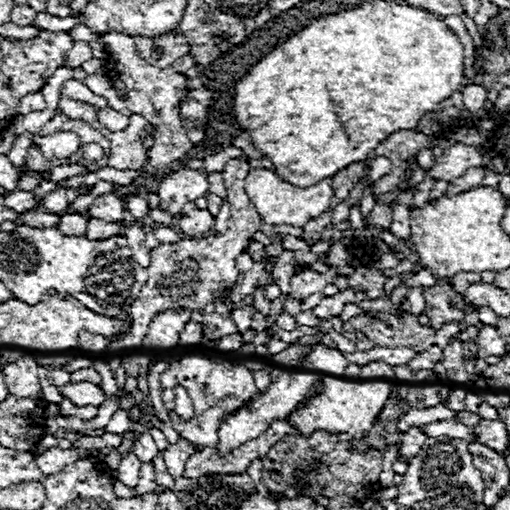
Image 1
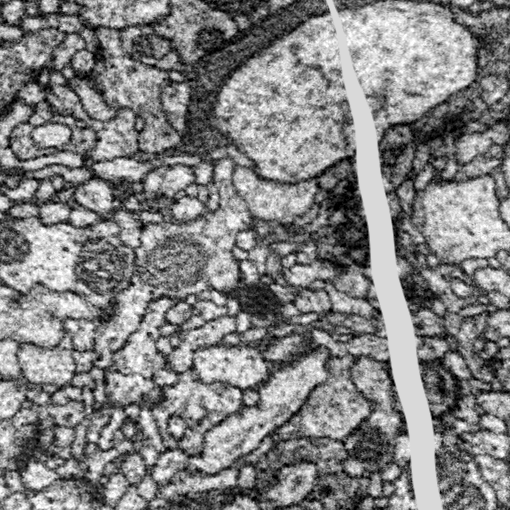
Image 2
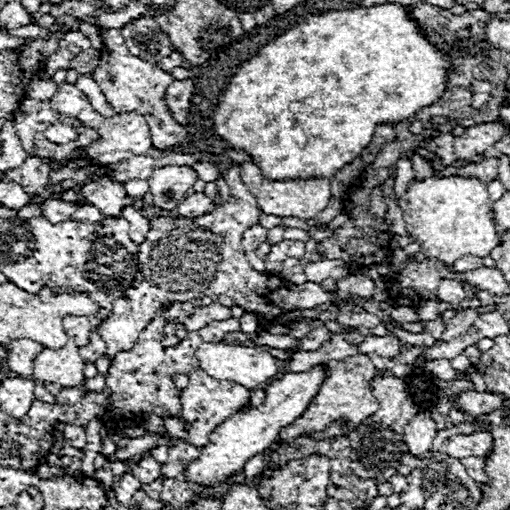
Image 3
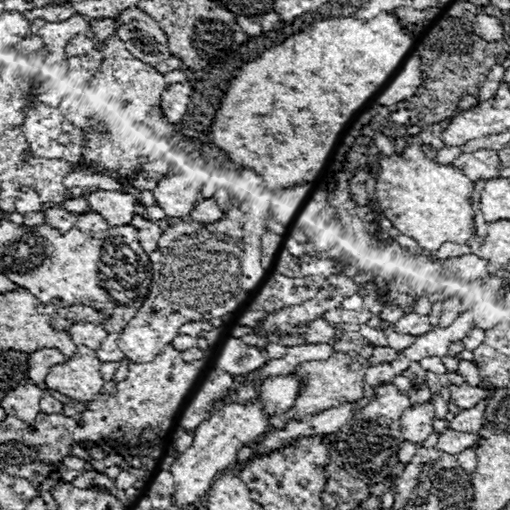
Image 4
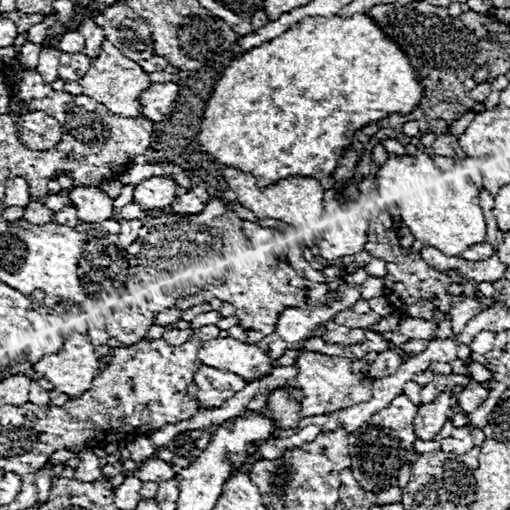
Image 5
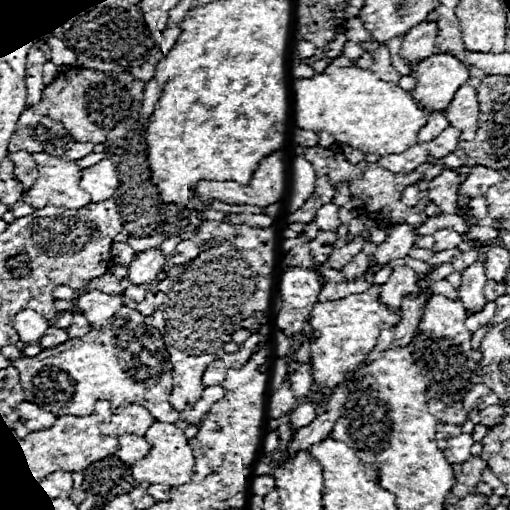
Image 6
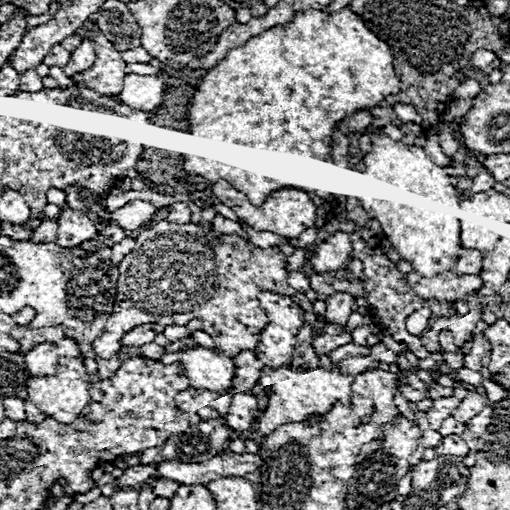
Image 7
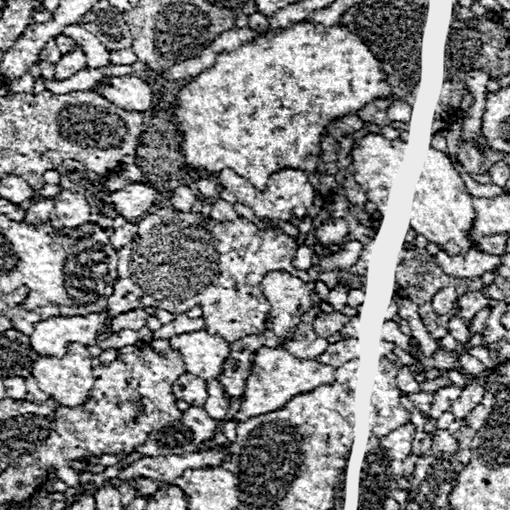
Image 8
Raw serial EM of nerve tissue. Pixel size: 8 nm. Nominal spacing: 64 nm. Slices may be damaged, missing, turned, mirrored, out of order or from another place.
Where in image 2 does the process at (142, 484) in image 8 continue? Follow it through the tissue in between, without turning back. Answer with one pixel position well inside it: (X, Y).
(133, 467)

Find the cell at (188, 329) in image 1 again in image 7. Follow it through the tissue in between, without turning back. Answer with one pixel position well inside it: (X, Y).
(142, 334)

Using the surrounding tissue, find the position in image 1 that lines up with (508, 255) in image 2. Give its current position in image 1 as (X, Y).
(500, 267)

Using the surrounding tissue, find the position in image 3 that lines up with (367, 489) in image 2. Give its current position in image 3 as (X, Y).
(378, 487)

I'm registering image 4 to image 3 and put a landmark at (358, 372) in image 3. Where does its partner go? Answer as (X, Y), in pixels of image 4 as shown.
(352, 367)

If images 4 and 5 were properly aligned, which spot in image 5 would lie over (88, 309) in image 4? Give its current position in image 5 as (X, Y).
(69, 302)

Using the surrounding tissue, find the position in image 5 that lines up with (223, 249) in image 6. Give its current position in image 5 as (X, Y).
(213, 238)

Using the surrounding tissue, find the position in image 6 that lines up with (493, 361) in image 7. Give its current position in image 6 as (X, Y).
(489, 206)

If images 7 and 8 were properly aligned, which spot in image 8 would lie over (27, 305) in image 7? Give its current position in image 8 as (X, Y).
(27, 285)

